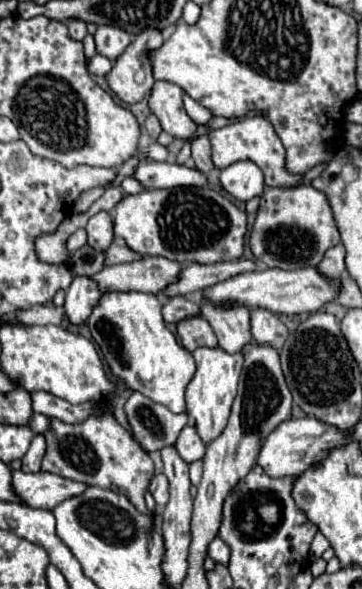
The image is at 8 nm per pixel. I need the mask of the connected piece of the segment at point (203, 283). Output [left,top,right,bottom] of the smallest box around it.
[164,258,258,296]

